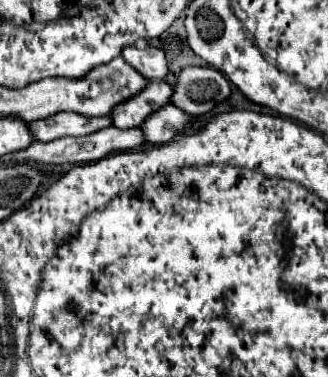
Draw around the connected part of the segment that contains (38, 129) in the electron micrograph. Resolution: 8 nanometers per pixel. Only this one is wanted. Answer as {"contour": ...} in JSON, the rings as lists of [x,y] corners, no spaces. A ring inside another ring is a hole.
{"contour":[[[58,113],[50,115],[50,119],[40,119],[34,123],[28,123],[28,129],[36,141],[50,141],[60,137],[82,137],[90,135],[94,131],[100,131],[104,127],[110,127],[108,117],[84,117],[74,113]]]}

